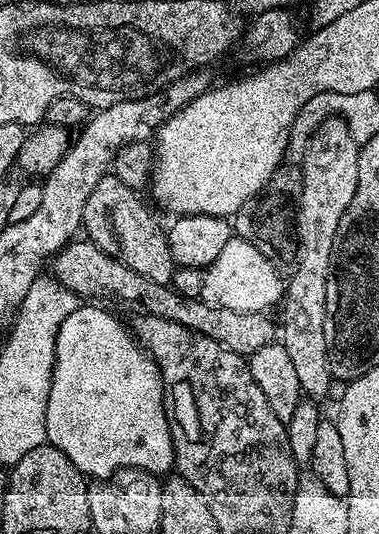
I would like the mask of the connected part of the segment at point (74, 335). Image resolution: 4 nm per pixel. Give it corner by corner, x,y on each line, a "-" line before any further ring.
81,306
74,310
72,314
61,324
57,332
56,357
53,360
52,385
49,388
48,401
45,408
45,426
47,443
62,450
70,462
79,470
85,478
93,481
104,480
107,476
113,476
118,468
144,468
147,472
157,474
168,474
173,471
176,452
172,449
172,435
168,429
168,418
164,406
164,383
160,377
160,371
156,369
156,364
152,357
136,343
131,331
124,328
108,312
103,312
100,308
87,308

